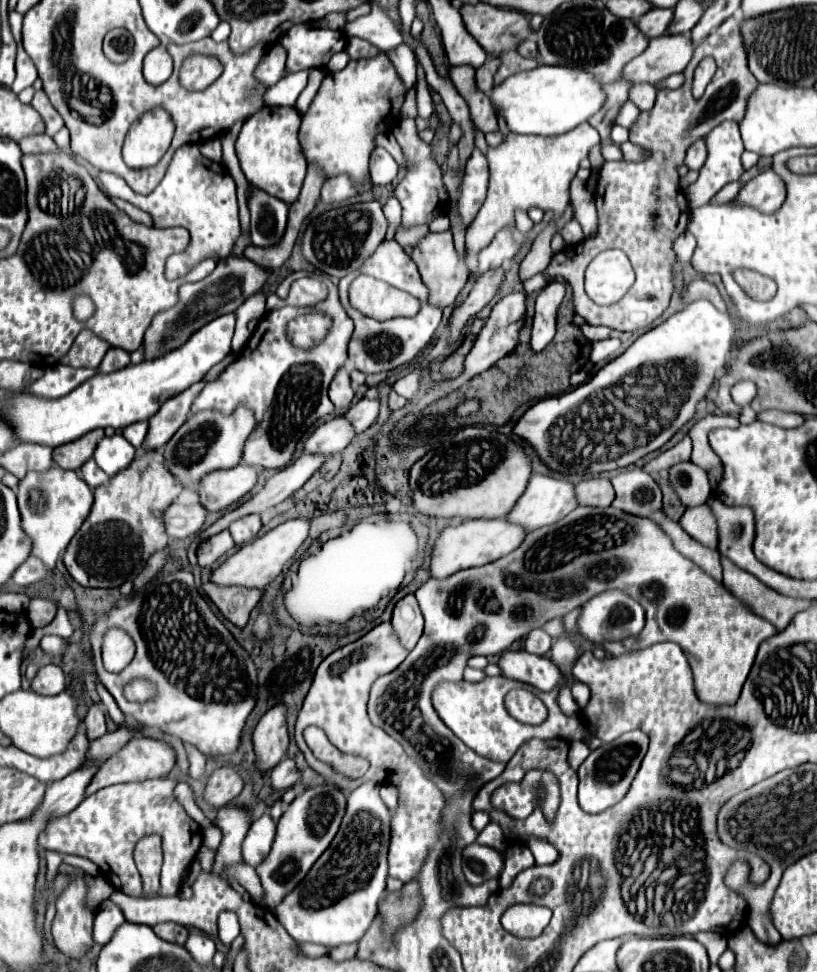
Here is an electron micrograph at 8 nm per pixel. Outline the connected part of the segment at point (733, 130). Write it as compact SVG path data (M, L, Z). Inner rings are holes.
M724 121L718 127L714 127L706 135L706 149L708 149L708 159L702 165L702 169L698 171L700 173L698 179L684 191L690 209L696 209L696 207L702 207L704 203L708 203L726 183L738 181L740 175L744 173L742 163L740 163L740 155L744 151L744 145L742 145L742 137L740 137L736 121Z

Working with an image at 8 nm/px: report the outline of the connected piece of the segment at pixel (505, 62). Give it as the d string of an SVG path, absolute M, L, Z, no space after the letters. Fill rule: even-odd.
M508 51L508 55L500 57L500 67L496 71L496 83L500 85L506 77L518 73L518 71L526 71L526 69L534 69L538 65L536 59L522 59L522 55L518 51Z

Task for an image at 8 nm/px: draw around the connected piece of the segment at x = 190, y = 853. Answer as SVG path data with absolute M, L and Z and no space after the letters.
M148 779L140 783L104 787L86 797L68 815L50 821L40 833L38 843L48 851L70 853L90 859L98 865L100 873L114 885L114 889L132 897L142 897L140 875L136 871L132 853L134 845L142 837L156 833L162 837L163 853L160 891L156 895L178 895L182 887L182 877L202 845L202 829L176 801L174 787L174 779Z

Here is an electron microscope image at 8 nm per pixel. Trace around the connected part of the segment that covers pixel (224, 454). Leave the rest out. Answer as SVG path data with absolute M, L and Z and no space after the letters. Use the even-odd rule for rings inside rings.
M238 407L232 415L220 415L220 411L198 411L190 415L186 423L174 433L174 437L164 447L166 465L174 477L178 477L186 489L196 489L198 481L214 471L228 469L242 463L242 449L256 427L256 417L250 407Z

